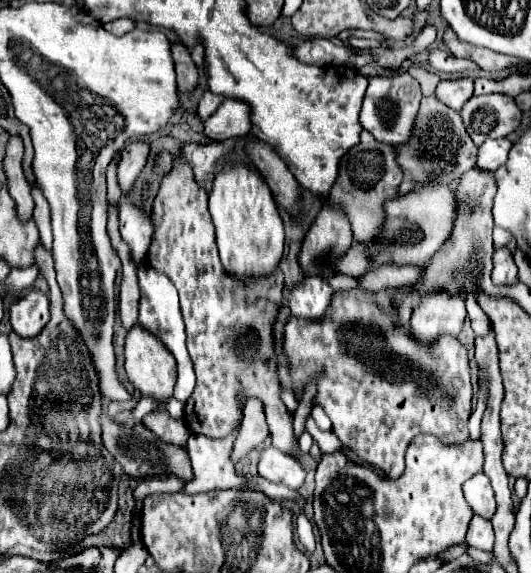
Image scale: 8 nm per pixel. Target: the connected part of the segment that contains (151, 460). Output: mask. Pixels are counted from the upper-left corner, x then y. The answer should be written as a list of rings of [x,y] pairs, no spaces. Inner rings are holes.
[[[103,410],[103,414],[101,414],[101,438],[103,438],[103,444],[105,444],[109,454],[119,454],[119,452],[123,454],[123,464],[127,466],[123,470],[127,476],[143,478],[147,474],[163,470],[163,472],[171,472],[171,474],[175,472],[177,476],[181,476],[189,482],[189,454],[185,452],[185,448],[157,440],[153,436],[153,432],[149,428],[145,428],[141,422],[131,424],[131,426],[121,426],[121,424],[113,422],[107,416],[107,412]]]

